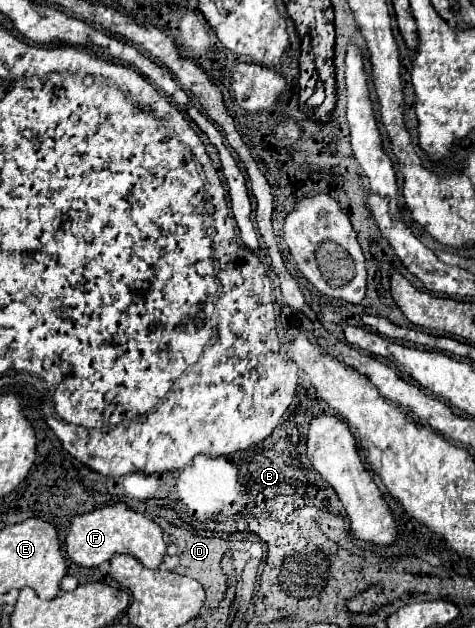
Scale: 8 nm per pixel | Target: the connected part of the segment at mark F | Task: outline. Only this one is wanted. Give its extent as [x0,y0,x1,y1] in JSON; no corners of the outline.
[65,504,165,568]

